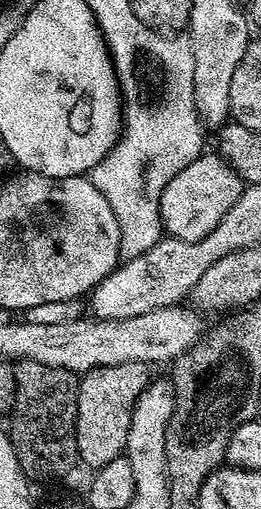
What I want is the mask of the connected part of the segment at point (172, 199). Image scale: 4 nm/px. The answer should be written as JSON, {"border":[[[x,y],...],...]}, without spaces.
{"border":[[[205,152],[194,163],[182,167],[170,183],[166,183],[166,191],[160,196],[160,223],[163,232],[169,237],[177,237],[183,241],[201,241],[222,223],[226,211],[238,203],[244,194],[245,182],[241,181],[240,174],[234,172],[224,158]]]}

